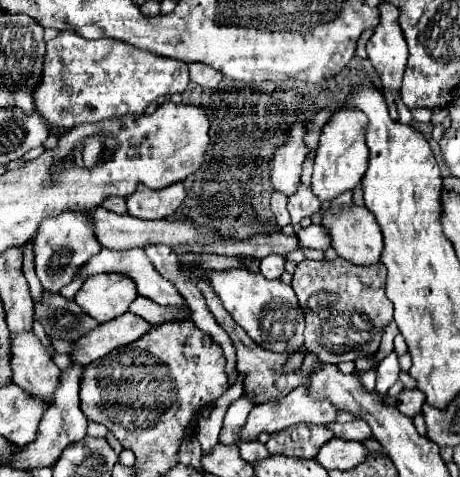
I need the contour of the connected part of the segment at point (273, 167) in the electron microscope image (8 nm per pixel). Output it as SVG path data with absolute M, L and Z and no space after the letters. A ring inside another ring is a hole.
M297 122L287 130L287 140L275 148L273 160L269 162L271 186L285 194L293 196L299 188L299 178L303 172L303 162L307 160L309 146L305 144L307 122Z

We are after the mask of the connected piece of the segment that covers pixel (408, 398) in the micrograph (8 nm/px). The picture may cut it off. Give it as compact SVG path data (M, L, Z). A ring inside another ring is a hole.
M417 388L415 390L403 390L399 396L397 396L397 410L409 418L417 416L417 414L423 414L421 406L425 402L425 396L423 392L419 392Z

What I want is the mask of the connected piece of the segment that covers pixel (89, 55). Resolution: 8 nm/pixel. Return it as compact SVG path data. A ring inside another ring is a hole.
M59 32L57 38L47 42L43 76L33 90L33 98L37 112L51 126L71 130L85 122L143 114L149 102L183 92L187 84L187 64L179 60L157 56L119 40L83 40L75 32Z

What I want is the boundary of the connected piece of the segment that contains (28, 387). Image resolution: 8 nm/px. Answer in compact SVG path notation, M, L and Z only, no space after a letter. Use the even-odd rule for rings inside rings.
M25 332L23 336L11 336L11 346L13 382L25 392L39 396L47 404L51 404L53 392L59 388L61 370L55 366L55 362L45 352L33 332Z

